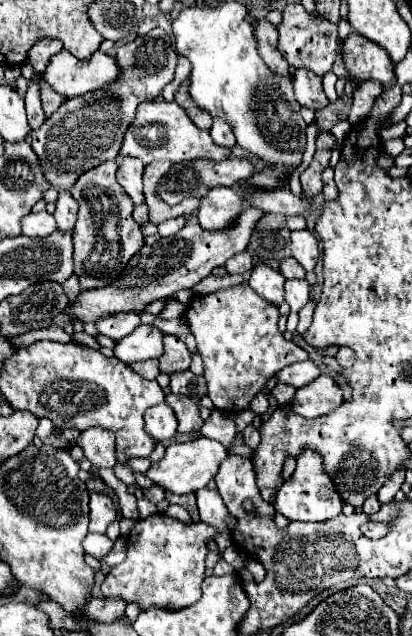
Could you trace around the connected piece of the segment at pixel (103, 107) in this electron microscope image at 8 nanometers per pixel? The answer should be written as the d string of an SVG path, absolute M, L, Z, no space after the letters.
M161 27L119 47L115 59L121 67L121 77L115 85L103 91L67 99L51 117L45 119L39 129L31 131L31 147L39 157L47 183L51 183L55 189L69 191L85 171L109 159L117 159L123 135L133 123L139 103L157 99L163 87L173 79L177 65L173 39Z

